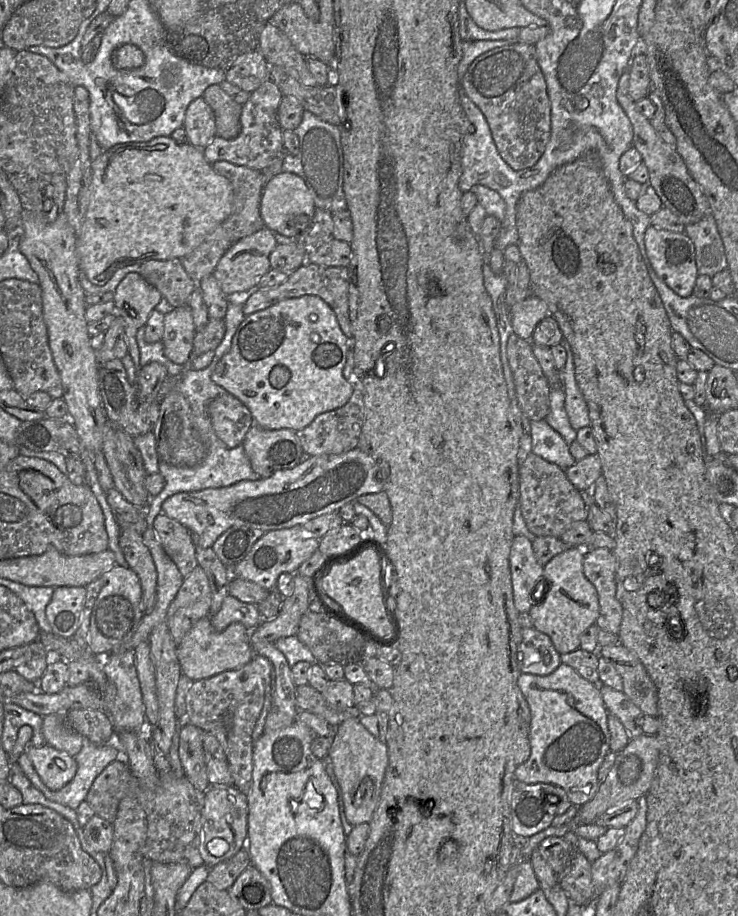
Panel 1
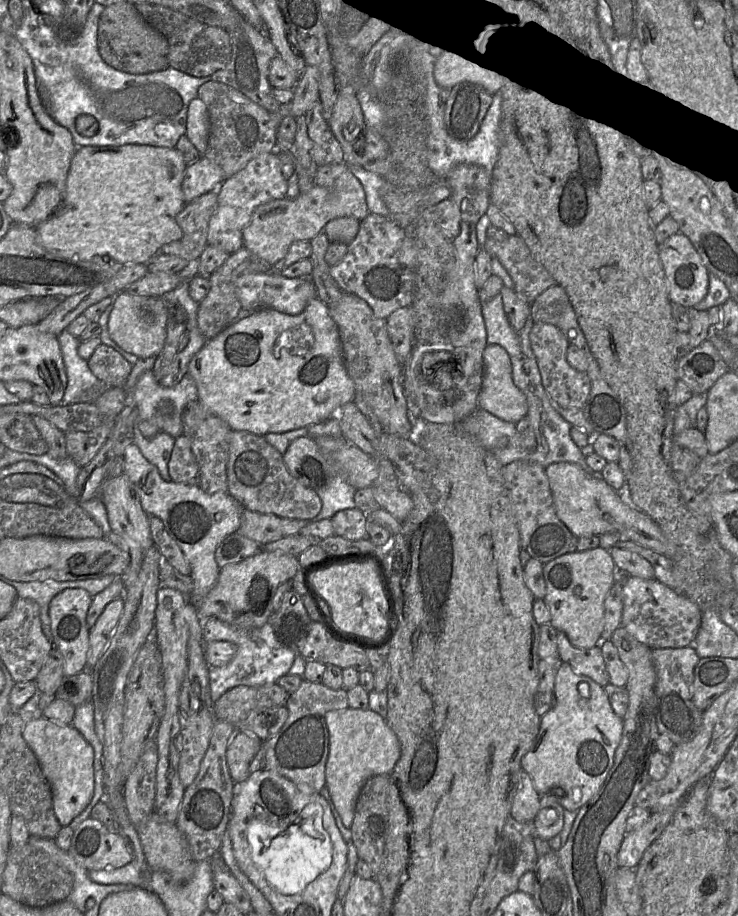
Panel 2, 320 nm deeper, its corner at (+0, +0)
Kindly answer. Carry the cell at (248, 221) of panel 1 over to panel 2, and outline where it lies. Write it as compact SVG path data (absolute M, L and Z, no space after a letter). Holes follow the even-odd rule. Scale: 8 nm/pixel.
M213 190L186 203L176 216L182 237L163 245L159 254L174 255L195 264L208 245L208 226L218 207L217 197L217 190Z

